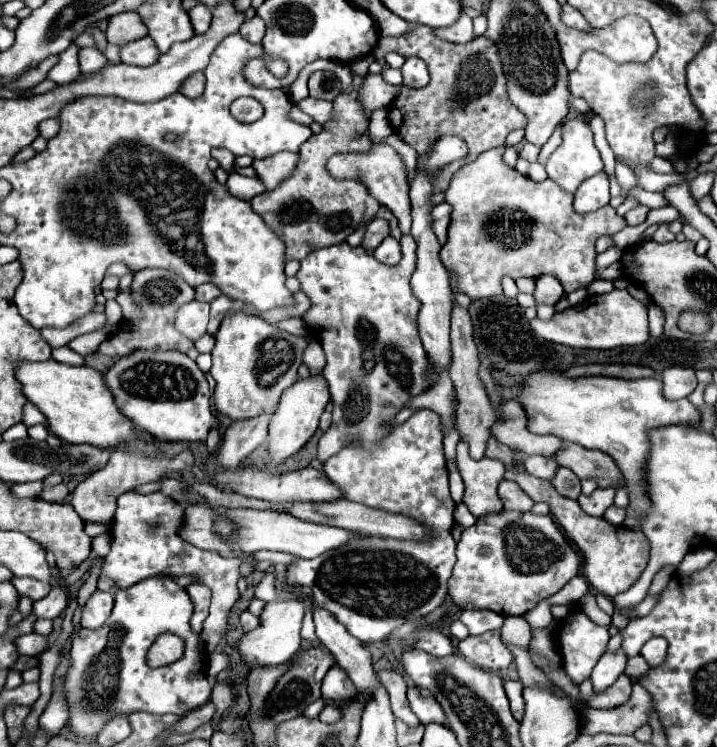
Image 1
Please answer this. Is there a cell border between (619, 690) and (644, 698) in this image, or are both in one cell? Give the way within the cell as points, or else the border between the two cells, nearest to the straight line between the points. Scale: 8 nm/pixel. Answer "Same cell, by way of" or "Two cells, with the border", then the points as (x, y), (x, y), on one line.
Two cells, with the border (585, 707), (598, 709), (614, 708), (615, 706), (620, 706), (621, 704), (624, 704), (624, 701), (626, 701), (626, 699), (629, 699), (631, 692)

